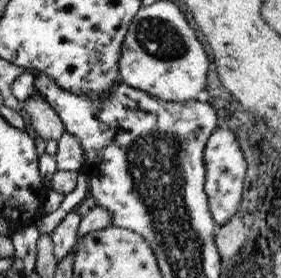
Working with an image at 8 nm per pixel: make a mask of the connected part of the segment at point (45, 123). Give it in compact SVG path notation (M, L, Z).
M34 89L29 99L25 99L21 106L29 114L29 123L33 131L37 133L37 137L41 137L45 142L47 140L56 141L65 132L64 125L57 114Z

